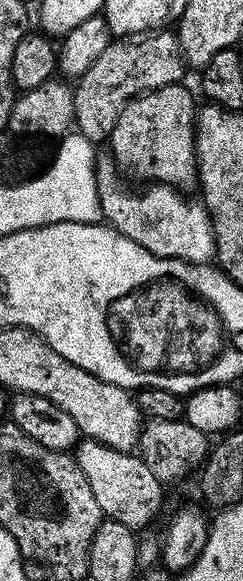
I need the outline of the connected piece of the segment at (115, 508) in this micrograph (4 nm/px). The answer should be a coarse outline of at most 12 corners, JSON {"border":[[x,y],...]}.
{"border":[[82,439],[76,460],[103,518],[141,531],[164,482],[141,456]]}

